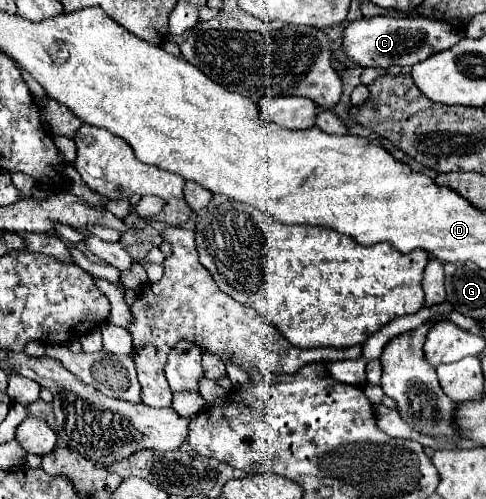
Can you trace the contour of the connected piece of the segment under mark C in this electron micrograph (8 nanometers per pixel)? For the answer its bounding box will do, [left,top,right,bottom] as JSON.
[343,17,463,67]

